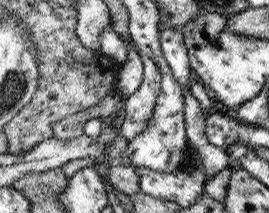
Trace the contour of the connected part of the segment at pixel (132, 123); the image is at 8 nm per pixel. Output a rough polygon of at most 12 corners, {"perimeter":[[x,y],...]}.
{"perimeter":[[145,58],[144,79],[126,96],[120,134],[128,141],[147,128],[161,89],[159,66]]}

